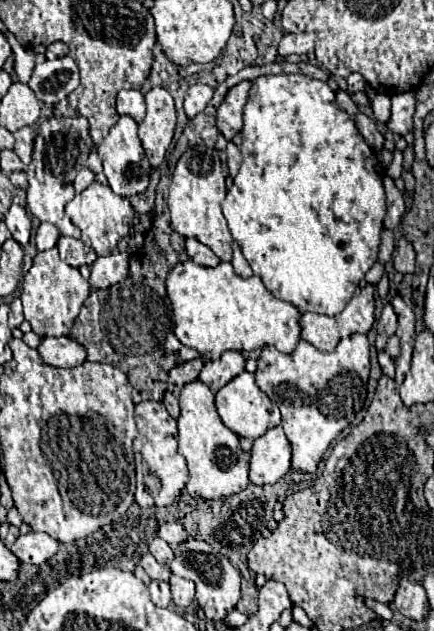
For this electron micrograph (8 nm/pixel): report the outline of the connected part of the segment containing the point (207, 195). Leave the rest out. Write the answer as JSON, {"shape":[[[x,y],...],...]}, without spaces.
{"shape":[[[196,146],[186,150],[172,172],[172,184],[170,184],[170,196],[168,196],[172,226],[178,234],[186,238],[196,238],[202,244],[206,244],[222,262],[230,262],[232,234],[220,210],[224,198],[226,198],[224,172],[222,172],[222,164],[216,150],[206,146]]]}

